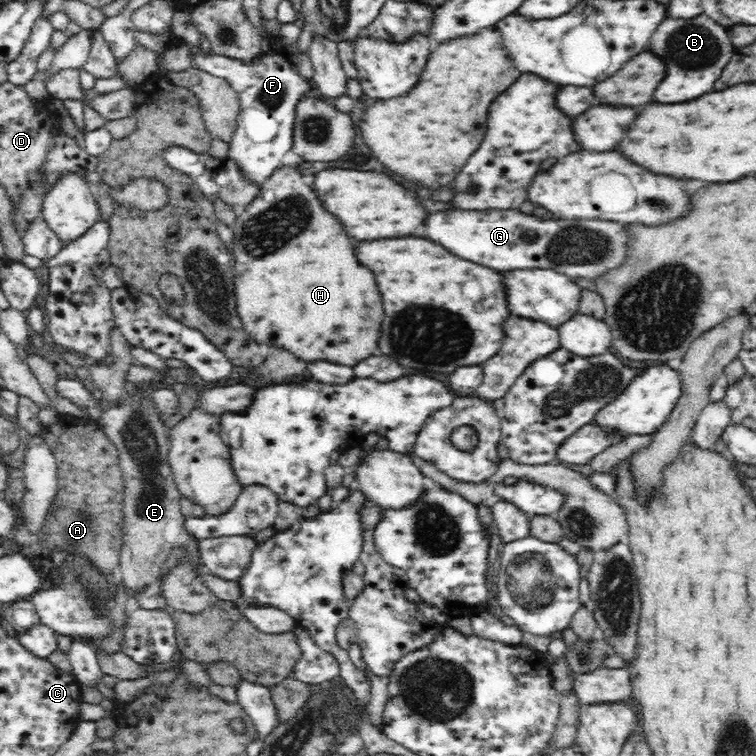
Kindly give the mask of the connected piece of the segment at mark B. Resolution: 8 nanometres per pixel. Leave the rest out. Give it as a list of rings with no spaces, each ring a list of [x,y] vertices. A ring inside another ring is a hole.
[[[704,14],[687,19],[669,15],[664,17],[644,46],[646,52],[652,52],[666,64],[666,76],[652,96],[654,102],[678,104],[710,94],[724,66],[729,64],[735,54],[727,30]]]

